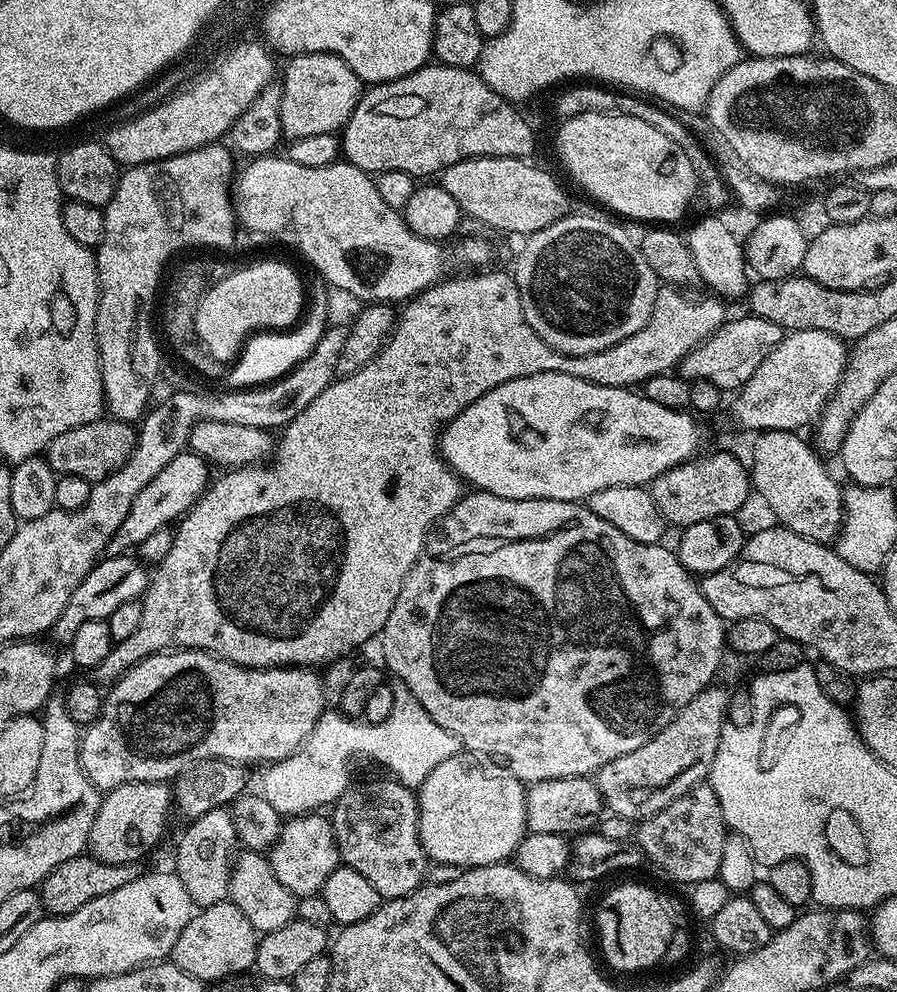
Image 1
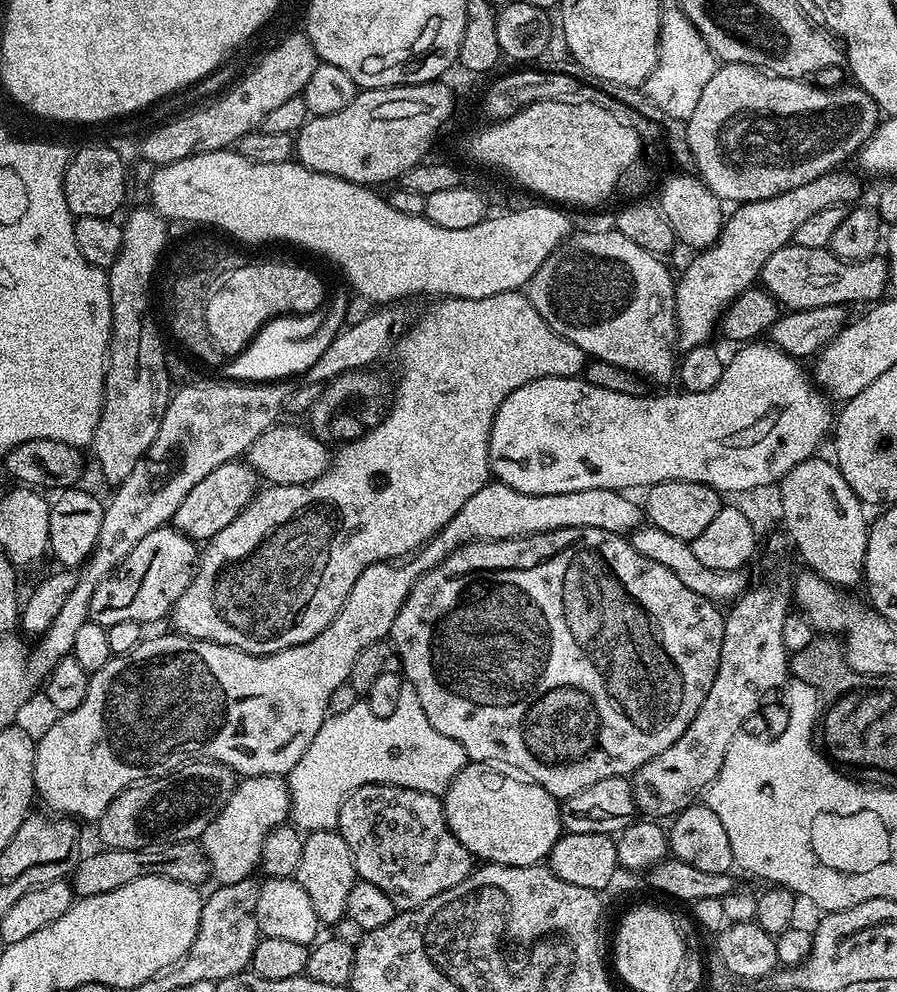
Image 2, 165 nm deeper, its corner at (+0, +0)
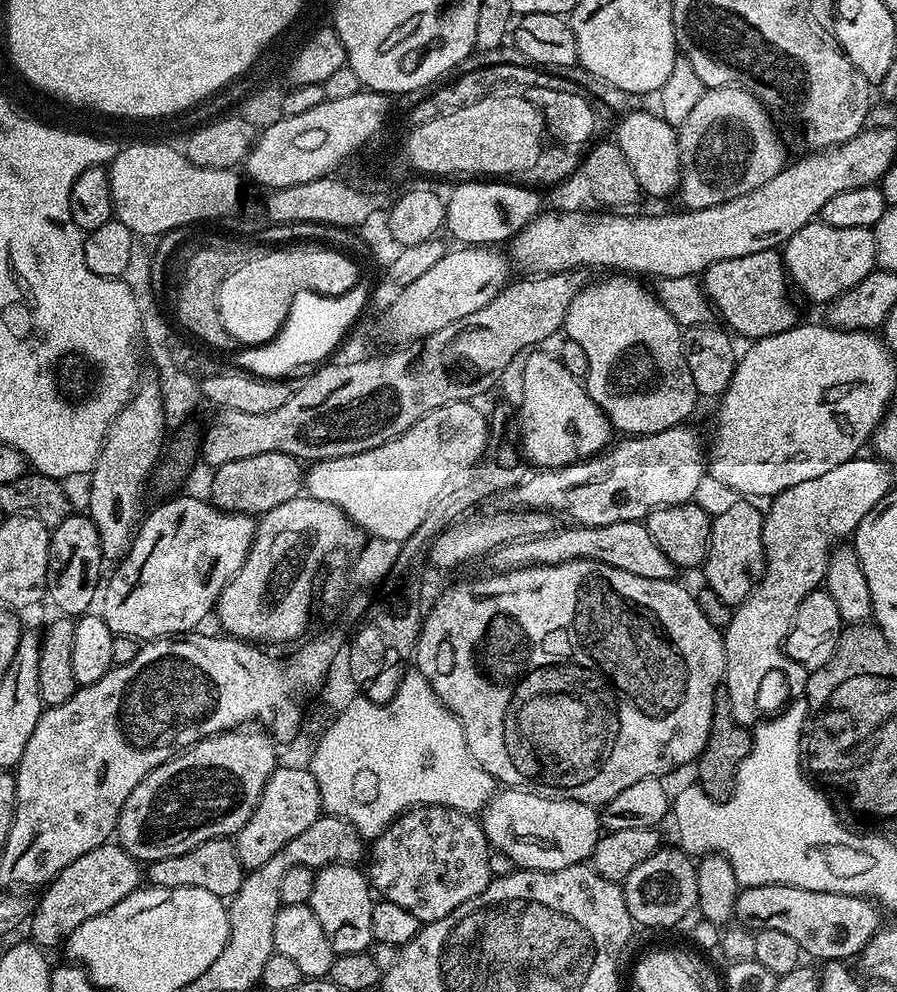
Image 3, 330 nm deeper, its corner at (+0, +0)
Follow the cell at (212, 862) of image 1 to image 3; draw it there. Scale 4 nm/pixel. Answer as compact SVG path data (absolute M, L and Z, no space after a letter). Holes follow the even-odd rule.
M277 766L262 790L254 814L234 837L241 864L248 870L262 866L262 862L274 858L274 854L278 854L278 850L282 850L282 846L286 846L290 838L298 838L298 834L302 834L302 830L309 828L321 815L320 791L318 782L314 782L312 771Z

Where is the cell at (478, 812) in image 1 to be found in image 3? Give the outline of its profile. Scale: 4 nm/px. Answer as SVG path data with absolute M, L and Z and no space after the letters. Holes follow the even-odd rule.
M511 786L500 791L484 807L484 833L489 845L495 851L497 848L506 859L513 860L517 869L529 872L566 870L591 857L602 835L602 820L593 805Z

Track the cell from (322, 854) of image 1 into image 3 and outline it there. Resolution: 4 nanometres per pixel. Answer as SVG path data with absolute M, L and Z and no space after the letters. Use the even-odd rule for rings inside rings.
M326 864L316 872L314 890L310 890L308 904L318 917L322 931L326 933L326 942L330 942L336 956L367 952L374 943L370 930L374 892L367 875L358 869L356 864Z

